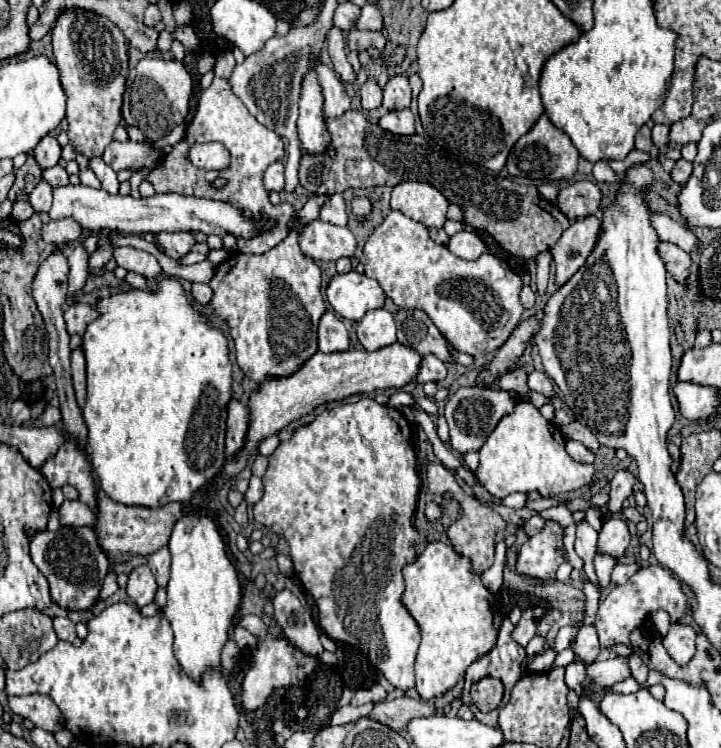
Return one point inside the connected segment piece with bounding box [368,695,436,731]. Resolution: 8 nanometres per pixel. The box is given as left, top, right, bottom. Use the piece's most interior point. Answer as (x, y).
(395, 714)

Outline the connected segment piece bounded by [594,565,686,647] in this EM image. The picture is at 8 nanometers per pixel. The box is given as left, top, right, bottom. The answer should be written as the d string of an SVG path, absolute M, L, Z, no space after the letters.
M650 565L646 569L638 569L628 583L624 585L616 585L606 599L600 603L598 607L598 615L596 615L596 631L600 637L600 643L604 647L612 647L614 643L624 643L628 645L628 637L636 627L642 627L646 617L652 611L658 609L666 609L672 617L672 621L676 621L684 609L686 609L686 595L682 593L680 581L664 567L660 565Z

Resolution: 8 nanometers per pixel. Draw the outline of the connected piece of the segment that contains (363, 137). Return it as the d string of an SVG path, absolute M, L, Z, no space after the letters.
M348 111L338 119L326 119L332 135L334 155L304 153L300 159L300 185L316 195L342 193L348 187L378 187L398 185L404 181L424 181L436 187L450 203L460 205L464 223L488 231L496 243L510 255L520 259L536 259L538 253L550 251L554 241L570 227L570 219L556 209L554 203L540 197L532 185L518 185L506 177L458 165L458 161L444 157L420 135L394 135L380 125L372 125L362 113Z

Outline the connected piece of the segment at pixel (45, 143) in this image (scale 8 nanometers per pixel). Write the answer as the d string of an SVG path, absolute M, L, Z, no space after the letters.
M54 135L42 137L40 145L36 145L36 149L34 149L34 157L42 169L56 165L60 159L60 145L58 145L56 137Z

